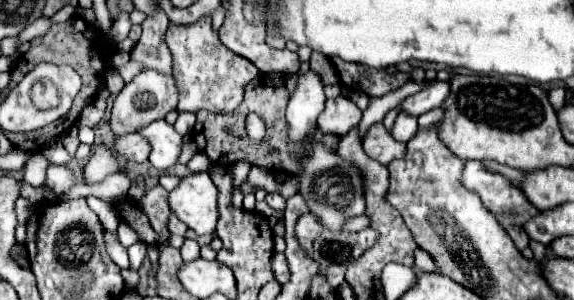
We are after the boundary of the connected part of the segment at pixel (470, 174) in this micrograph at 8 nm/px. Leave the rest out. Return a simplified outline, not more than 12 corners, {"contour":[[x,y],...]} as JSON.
{"contour":[[465,162],[463,184],[505,230],[539,214],[521,188]]}

